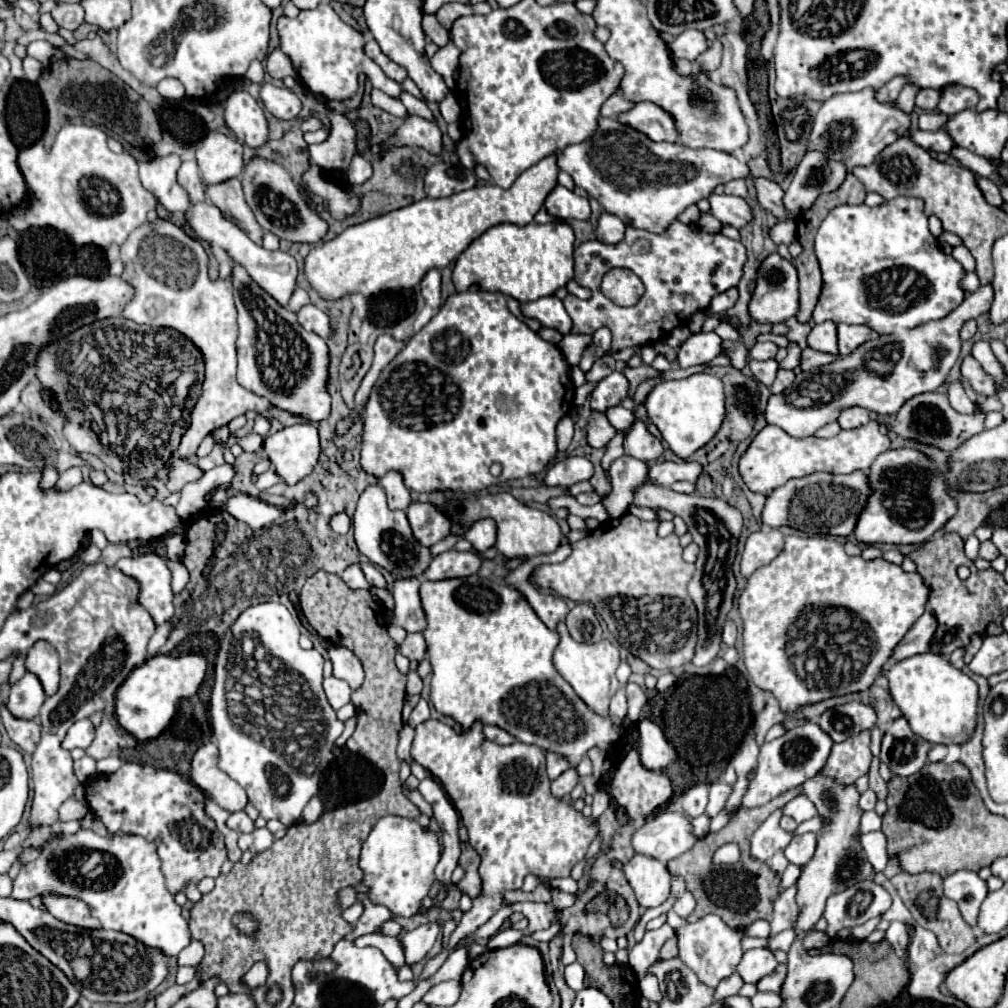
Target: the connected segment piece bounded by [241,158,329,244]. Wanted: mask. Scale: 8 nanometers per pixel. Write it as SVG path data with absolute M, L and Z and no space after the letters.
M255 158L243 168L241 182L245 200L265 232L273 232L281 240L301 244L317 244L327 234L329 224L315 210L309 208L307 200L301 196L299 186L291 180L289 172L281 164Z

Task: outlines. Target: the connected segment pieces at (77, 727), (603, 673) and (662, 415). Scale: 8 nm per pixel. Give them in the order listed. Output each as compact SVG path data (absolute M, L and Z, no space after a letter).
M83 718L83 720L77 720L69 728L69 732L63 740L63 748L65 750L73 750L73 748L83 748L85 750L93 742L93 738L95 738L95 726L91 724L89 718Z
M565 624L557 626L560 640L559 646L555 648L553 654L553 664L559 670L559 674L573 686L573 690L577 692L577 696L595 712L601 714L603 718L609 716L609 700L611 696L619 690L619 680L615 678L615 670L621 662L619 658L619 648L615 648L609 640L601 640L597 644L579 644L575 642Z
M693 374L683 380L663 380L653 386L645 400L649 420L659 428L669 448L679 458L689 458L695 450L705 446L719 430L725 416L723 382L711 374Z

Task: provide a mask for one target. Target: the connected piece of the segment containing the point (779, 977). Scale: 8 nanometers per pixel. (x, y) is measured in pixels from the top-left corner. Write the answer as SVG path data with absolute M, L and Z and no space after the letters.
M779 964L775 968L775 972L767 974L765 978L761 978L761 982L757 982L757 990L759 992L775 992L775 994L779 994L781 986L785 982L785 976L787 976L787 966Z

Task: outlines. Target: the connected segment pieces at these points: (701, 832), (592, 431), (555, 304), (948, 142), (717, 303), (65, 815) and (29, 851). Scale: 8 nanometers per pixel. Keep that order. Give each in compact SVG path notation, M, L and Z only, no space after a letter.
M701 814L693 820L693 832L697 838L703 838L709 832L709 822L711 822L711 818L707 814Z
M593 412L591 420L589 420L589 436L587 436L589 446L605 448L613 436L615 436L615 428L607 422L605 414Z
M547 296L547 298L527 302L527 304L521 304L521 308L523 308L525 316L537 318L547 328L555 328L563 334L569 334L573 328L573 322L571 322L563 302L557 296Z
M915 130L915 132L909 132L911 138L923 146L925 150L935 150L935 152L947 152L951 150L953 146L953 140L947 132L943 130L937 130L937 132L923 132L923 130Z
M731 288L731 290L715 296L713 302L711 302L711 306L709 306L709 310L715 312L715 314L721 314L721 312L733 308L735 302L737 302L737 288Z
M69 798L67 802L61 804L59 808L59 818L63 822L71 822L71 820L81 820L87 814L85 804L81 804L77 798Z
M41 844L41 846L37 846L37 848L29 846L29 848L21 850L21 852L19 852L19 856L17 856L19 864L21 864L21 866L27 866L29 862L33 862L33 858L37 858L37 854L41 854L41 850L43 850L43 844Z

